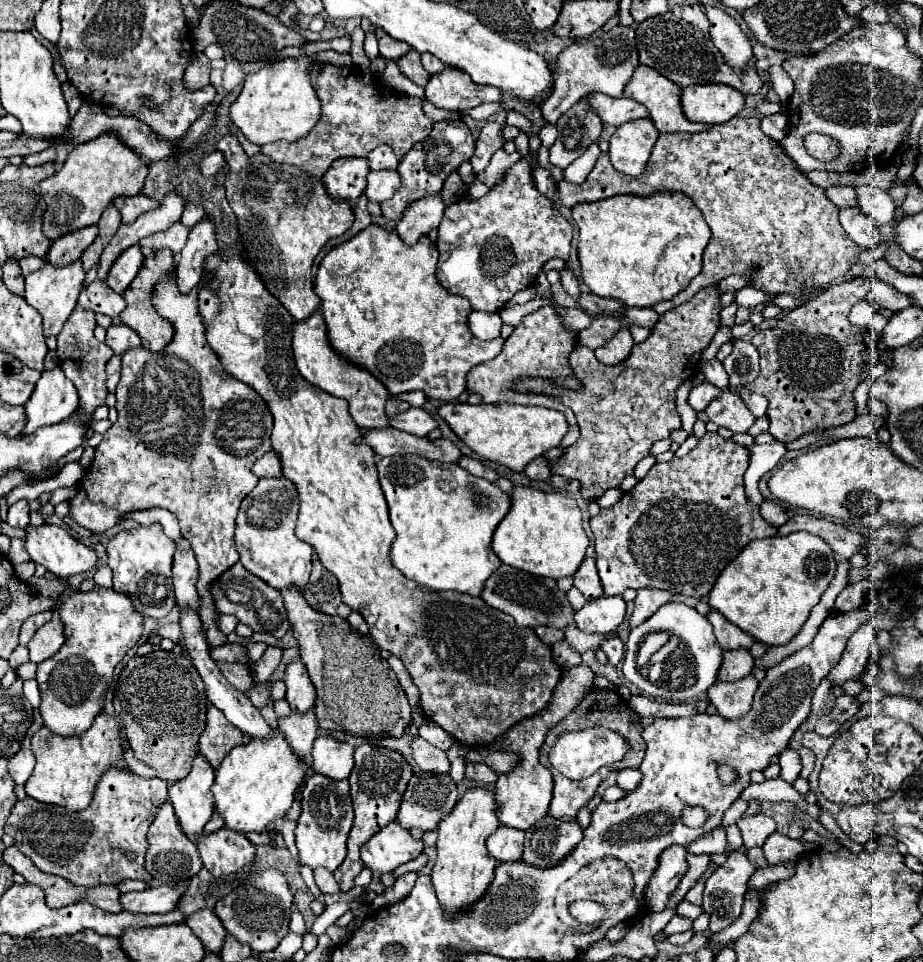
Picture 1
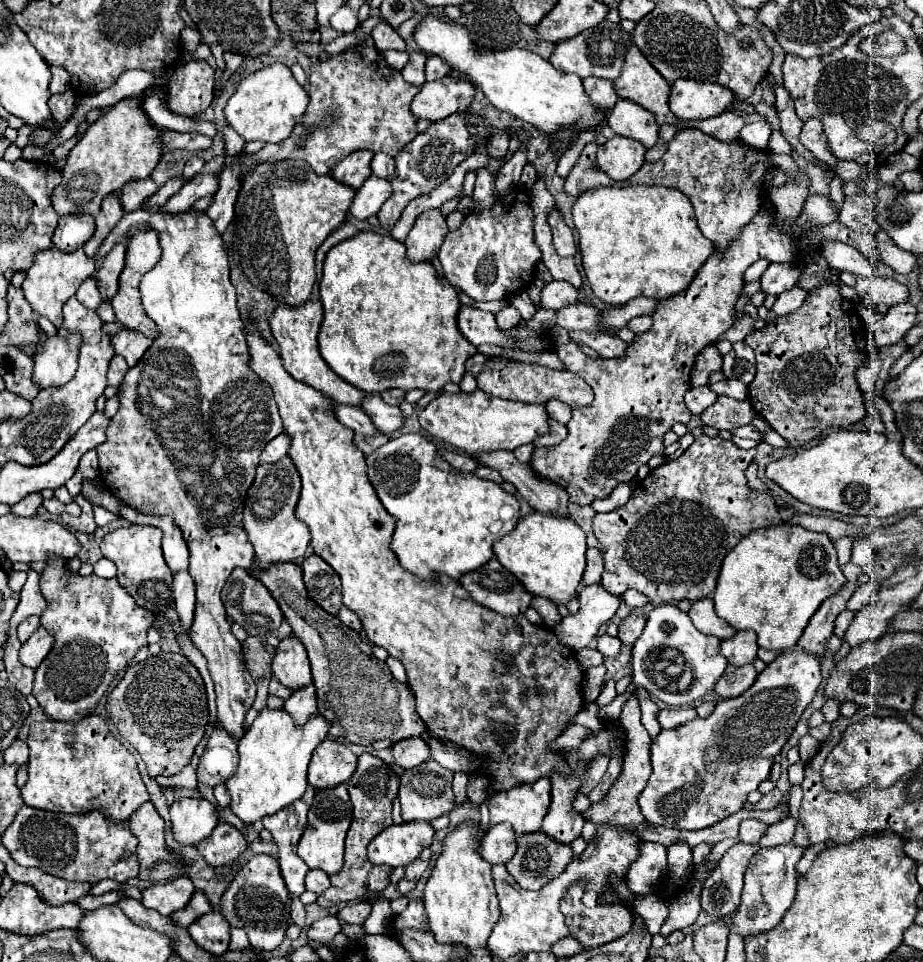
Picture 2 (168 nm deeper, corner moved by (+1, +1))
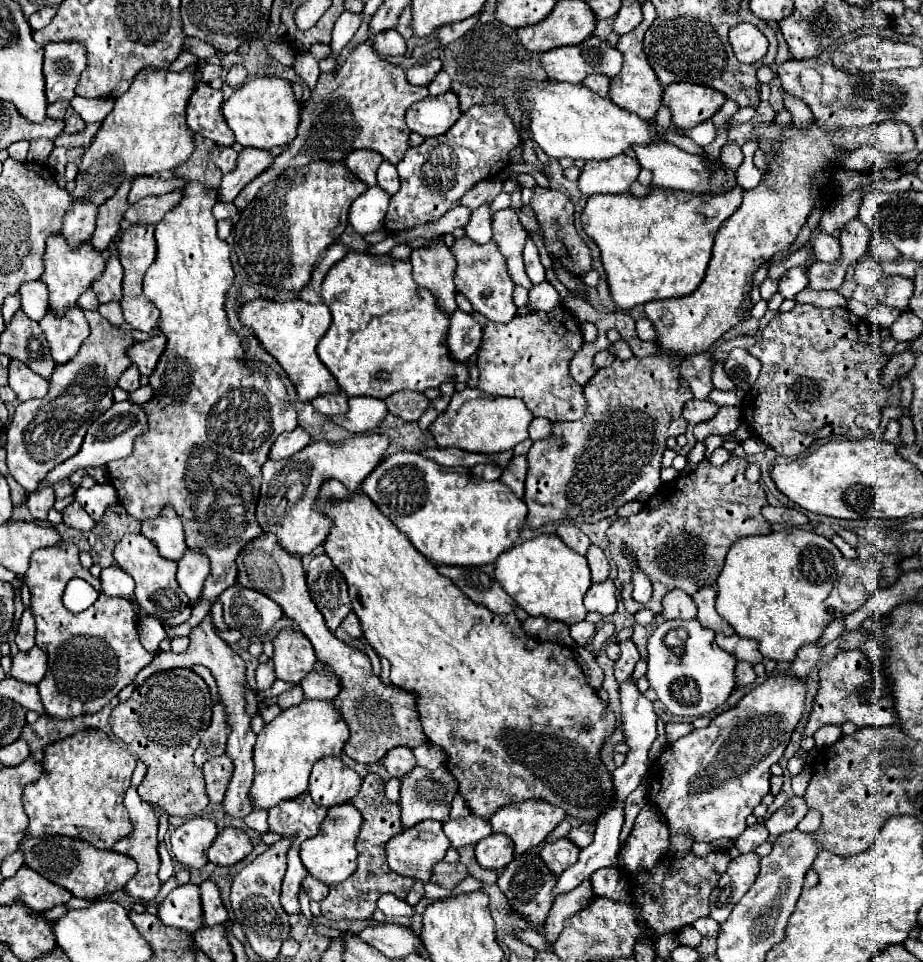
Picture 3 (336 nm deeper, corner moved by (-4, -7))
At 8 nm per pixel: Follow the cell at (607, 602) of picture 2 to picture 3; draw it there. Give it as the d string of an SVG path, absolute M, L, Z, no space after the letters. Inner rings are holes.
M606 579L602 583L592 583L584 597L584 605L588 611L598 611L604 617L612 615L616 611L616 587L612 579Z

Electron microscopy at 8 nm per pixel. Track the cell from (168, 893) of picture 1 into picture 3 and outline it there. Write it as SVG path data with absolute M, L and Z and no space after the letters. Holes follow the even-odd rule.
M186 883L176 887L158 907L158 917L164 921L164 925L184 929L190 933L204 927L204 913L198 885Z

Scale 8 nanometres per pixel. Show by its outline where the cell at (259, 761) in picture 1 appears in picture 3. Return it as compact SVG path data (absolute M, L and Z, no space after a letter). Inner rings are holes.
M304 699L300 705L282 711L272 723L264 725L264 729L258 733L258 741L254 747L256 777L250 789L254 807L270 809L272 805L278 805L284 799L302 795L308 789L312 765L320 757L342 755L342 747L348 737L348 725L342 719L340 711L334 707L334 701Z

